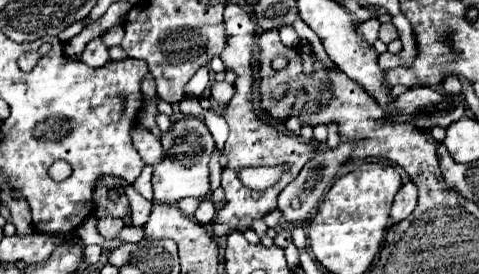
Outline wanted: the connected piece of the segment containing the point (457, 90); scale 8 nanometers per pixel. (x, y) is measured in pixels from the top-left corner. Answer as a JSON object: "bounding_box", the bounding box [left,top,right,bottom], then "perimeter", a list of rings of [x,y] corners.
{"bounding_box":[441,76,463,94],"perimeter":[[[447,76],[443,82],[441,82],[441,88],[445,94],[461,94],[463,92],[463,84],[457,76]]]}

